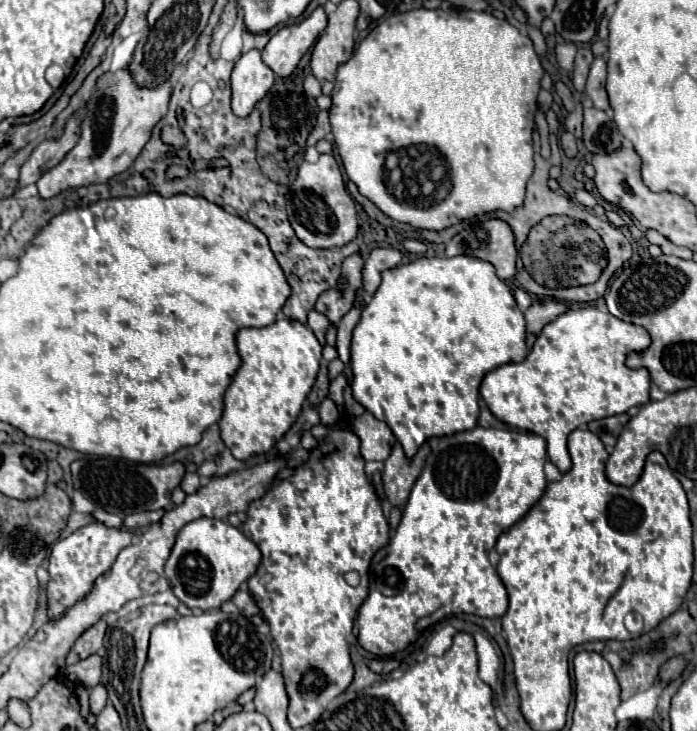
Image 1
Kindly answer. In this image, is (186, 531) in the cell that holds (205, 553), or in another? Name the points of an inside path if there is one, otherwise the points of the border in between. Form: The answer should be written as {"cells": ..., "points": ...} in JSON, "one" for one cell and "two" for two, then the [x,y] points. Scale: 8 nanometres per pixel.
{"cells":"one","points":[[204,544]]}

